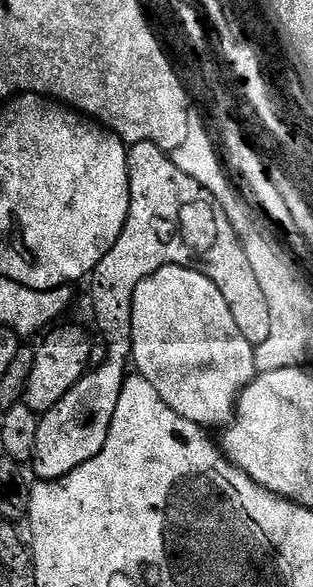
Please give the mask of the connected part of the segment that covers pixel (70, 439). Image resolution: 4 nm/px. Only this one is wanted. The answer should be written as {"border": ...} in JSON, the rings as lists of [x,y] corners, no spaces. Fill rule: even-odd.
{"border":[[[144,140],[129,148],[129,213],[127,222],[111,250],[91,273],[93,280],[93,320],[101,331],[103,339],[109,343],[109,361],[101,364],[97,369],[86,371],[79,382],[51,410],[47,410],[38,422],[38,434],[31,459],[36,479],[41,482],[58,480],[71,470],[83,466],[91,458],[95,458],[104,443],[107,442],[108,431],[111,430],[112,419],[115,418],[119,396],[123,393],[123,386],[127,377],[125,367],[130,367],[133,354],[133,339],[131,338],[131,310],[133,309],[133,295],[141,280],[147,279],[168,264],[178,264],[184,268],[194,268],[199,274],[211,278],[223,294],[223,302],[227,302],[227,310],[231,310],[231,318],[235,318],[235,326],[239,326],[239,334],[247,338],[254,346],[267,342],[271,334],[271,310],[267,310],[267,297],[255,279],[255,269],[247,254],[243,254],[243,246],[231,226],[227,222],[227,214],[223,214],[223,206],[212,194],[195,178],[183,174],[179,166],[168,152],[164,152],[157,144]]]}

